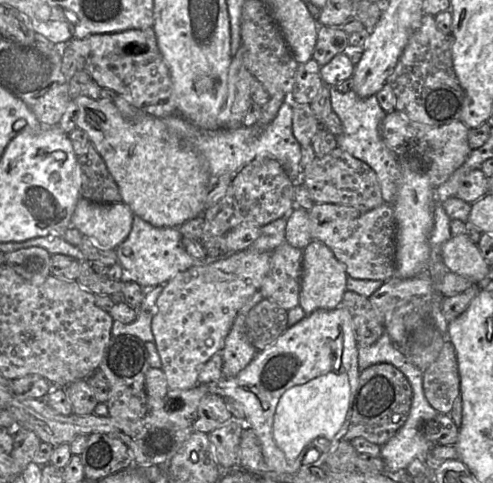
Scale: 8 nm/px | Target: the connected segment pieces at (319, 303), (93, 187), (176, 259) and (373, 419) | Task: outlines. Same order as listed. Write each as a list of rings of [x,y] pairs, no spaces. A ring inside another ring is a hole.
[[[313,240],[303,250],[299,305],[307,315],[317,310],[333,310],[341,305],[347,290],[347,273],[329,247]]]
[[[90,144],[87,153],[78,157],[82,174],[81,197],[94,203],[120,203],[118,185],[96,151]]]
[[[134,216],[128,237],[115,249],[122,266],[121,281],[132,280],[144,290],[149,290],[157,285],[165,285],[177,273],[194,265],[204,265],[187,253],[182,238],[183,235],[177,227],[155,227]]]
[[[378,363],[361,371],[352,405],[349,428],[342,437],[351,441],[362,437],[379,446],[387,443],[408,419],[413,399],[412,387],[395,366],[390,363]]]

